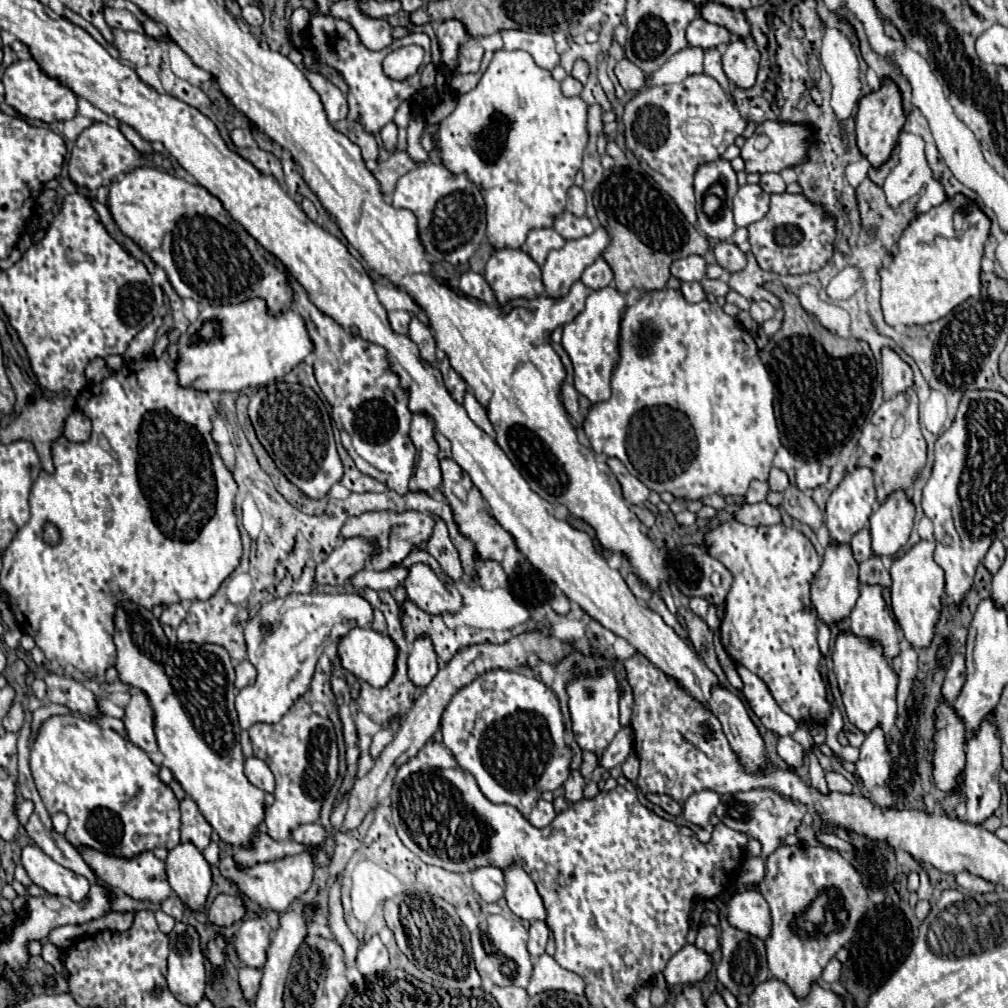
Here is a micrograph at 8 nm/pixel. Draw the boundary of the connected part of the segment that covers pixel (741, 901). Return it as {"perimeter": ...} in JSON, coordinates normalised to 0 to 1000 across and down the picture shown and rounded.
{"perimeter":[[[750,884],[728,886],[716,902],[716,908],[726,920],[754,932],[760,932],[764,926],[764,902],[758,890]]]}

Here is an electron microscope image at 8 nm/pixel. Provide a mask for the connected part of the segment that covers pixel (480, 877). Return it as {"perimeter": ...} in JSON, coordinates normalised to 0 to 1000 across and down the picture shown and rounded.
{"perimeter":[[[492,860],[472,862],[468,866],[468,878],[482,896],[494,896],[500,890],[500,866]]]}

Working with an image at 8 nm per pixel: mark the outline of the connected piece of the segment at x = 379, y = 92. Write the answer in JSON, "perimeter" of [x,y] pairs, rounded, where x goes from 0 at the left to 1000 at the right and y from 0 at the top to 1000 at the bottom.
{"perimeter":[[[315,11],[310,15],[308,19],[308,25],[306,25],[306,45],[312,49],[315,61],[319,63],[325,63],[327,66],[335,68],[341,76],[341,80],[345,82],[345,106],[347,106],[347,112],[345,112],[345,118],[347,120],[355,120],[359,122],[359,126],[365,130],[365,132],[377,132],[377,128],[391,118],[391,112],[395,108],[395,104],[407,96],[411,96],[415,90],[417,90],[417,70],[401,80],[393,80],[393,78],[387,78],[381,70],[379,70],[379,61],[381,57],[389,51],[389,49],[395,49],[399,45],[417,45],[421,49],[421,64],[427,63],[427,39],[425,35],[421,33],[409,33],[409,35],[403,35],[399,39],[393,39],[387,47],[383,47],[381,51],[365,51],[353,31],[349,29],[347,23],[339,21],[339,19],[333,19],[333,17],[321,17],[317,15]]]}

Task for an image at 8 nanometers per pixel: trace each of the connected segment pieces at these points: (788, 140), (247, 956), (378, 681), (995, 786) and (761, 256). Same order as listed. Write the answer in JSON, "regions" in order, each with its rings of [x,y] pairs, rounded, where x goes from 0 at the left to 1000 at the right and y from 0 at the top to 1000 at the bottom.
{"regions":[[[[760,120],[760,134],[764,144],[756,150],[748,146],[750,134],[740,138],[734,156],[738,158],[740,172],[772,172],[780,166],[792,164],[800,156],[800,136],[804,130],[796,124],[782,124],[772,120]]],[[[262,910],[254,912],[244,912],[232,932],[232,941],[236,951],[250,959],[250,961],[260,961],[264,955],[264,941],[268,936],[268,926],[270,920]]],[[[353,622],[349,624],[345,630],[341,630],[335,636],[335,652],[337,652],[337,660],[349,668],[351,672],[367,678],[369,682],[383,682],[393,666],[393,650],[395,650],[395,642],[391,640],[391,636],[387,634],[387,630],[379,630],[369,626],[367,622]]],[[[980,709],[970,725],[970,729],[960,733],[958,741],[958,763],[956,763],[956,797],[958,809],[956,814],[964,818],[974,818],[992,799],[992,777],[990,767],[994,763],[994,749],[992,749],[992,733],[988,729],[986,709]]],[[[784,191],[766,193],[764,209],[760,211],[760,215],[742,223],[742,239],[752,263],[758,269],[772,273],[794,273],[815,267],[825,255],[827,235],[827,217],[819,215],[815,207],[804,201],[798,193]]]]}

